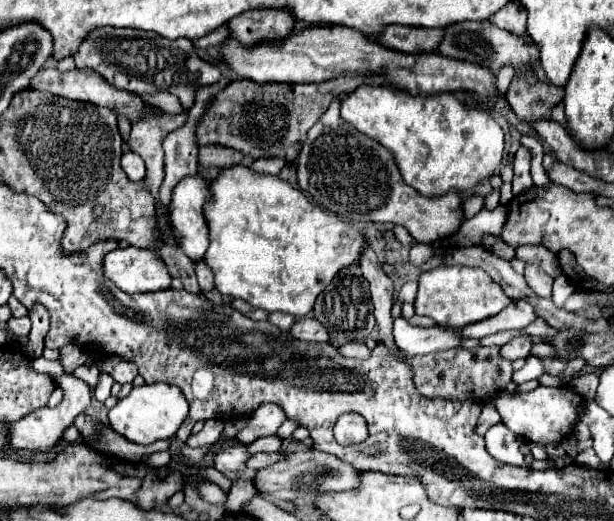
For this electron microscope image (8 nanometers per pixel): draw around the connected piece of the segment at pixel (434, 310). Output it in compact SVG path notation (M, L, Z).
M452 265L452 267L436 267L420 275L414 307L416 315L426 315L442 327L462 329L470 323L478 323L486 317L500 313L508 303L510 297L504 295L502 287L498 287L498 283L494 283L494 279L490 279L484 269Z

